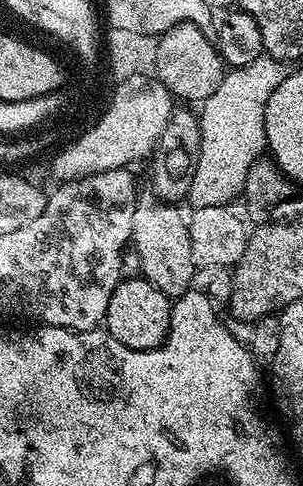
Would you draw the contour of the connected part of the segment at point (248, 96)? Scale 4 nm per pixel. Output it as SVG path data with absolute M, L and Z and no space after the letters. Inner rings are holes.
M263 53L247 67L228 70L219 87L215 89L215 94L202 102L198 120L201 130L199 156L187 196L187 201L193 209L230 204L236 196L238 198L244 192L246 175L251 163L262 156L267 147L266 127L263 124L265 104L268 96L282 84L286 76L284 64Z

